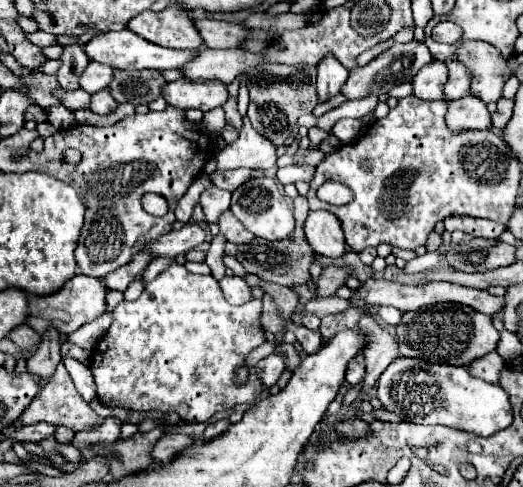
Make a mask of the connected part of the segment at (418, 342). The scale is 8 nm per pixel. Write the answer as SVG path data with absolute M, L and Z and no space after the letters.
M450 302L404 312L400 326L396 326L396 336L400 342L400 356L460 366L468 366L472 360L496 350L496 344L500 340L500 334L494 328L492 318L488 314L476 312L470 306Z

